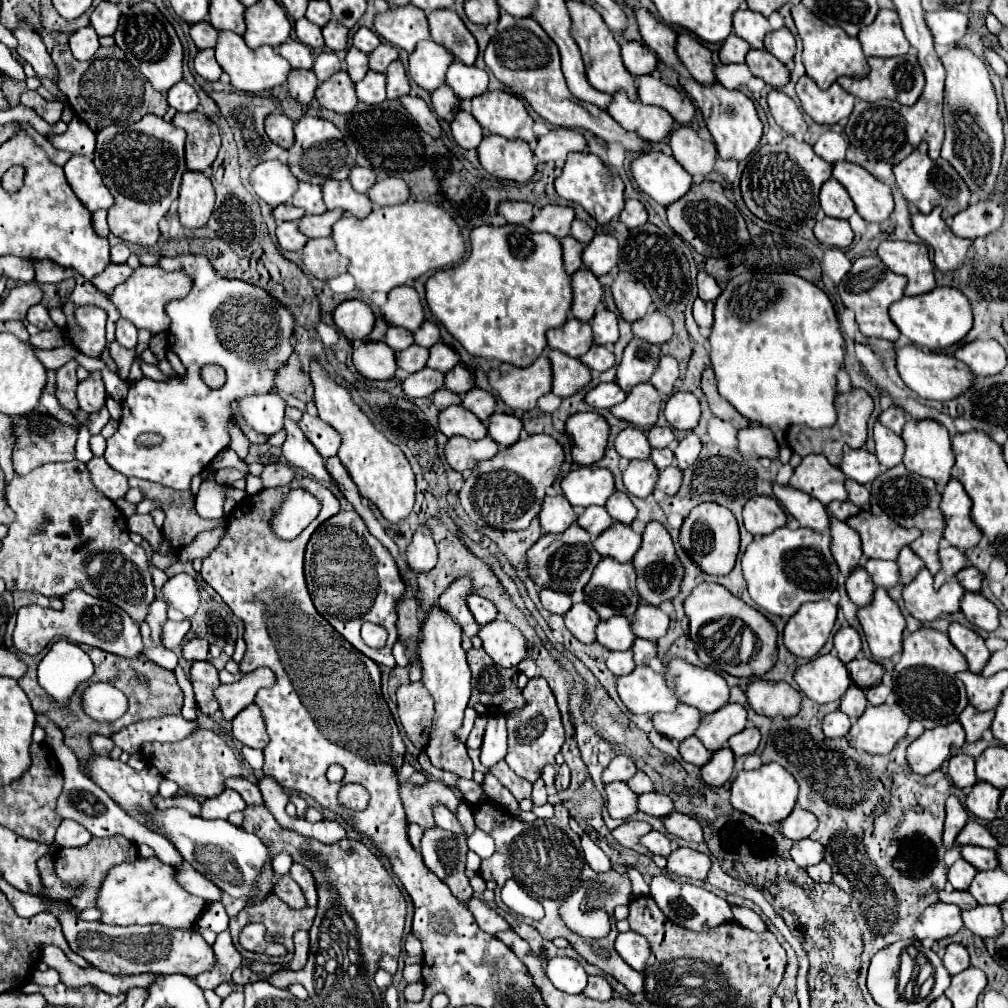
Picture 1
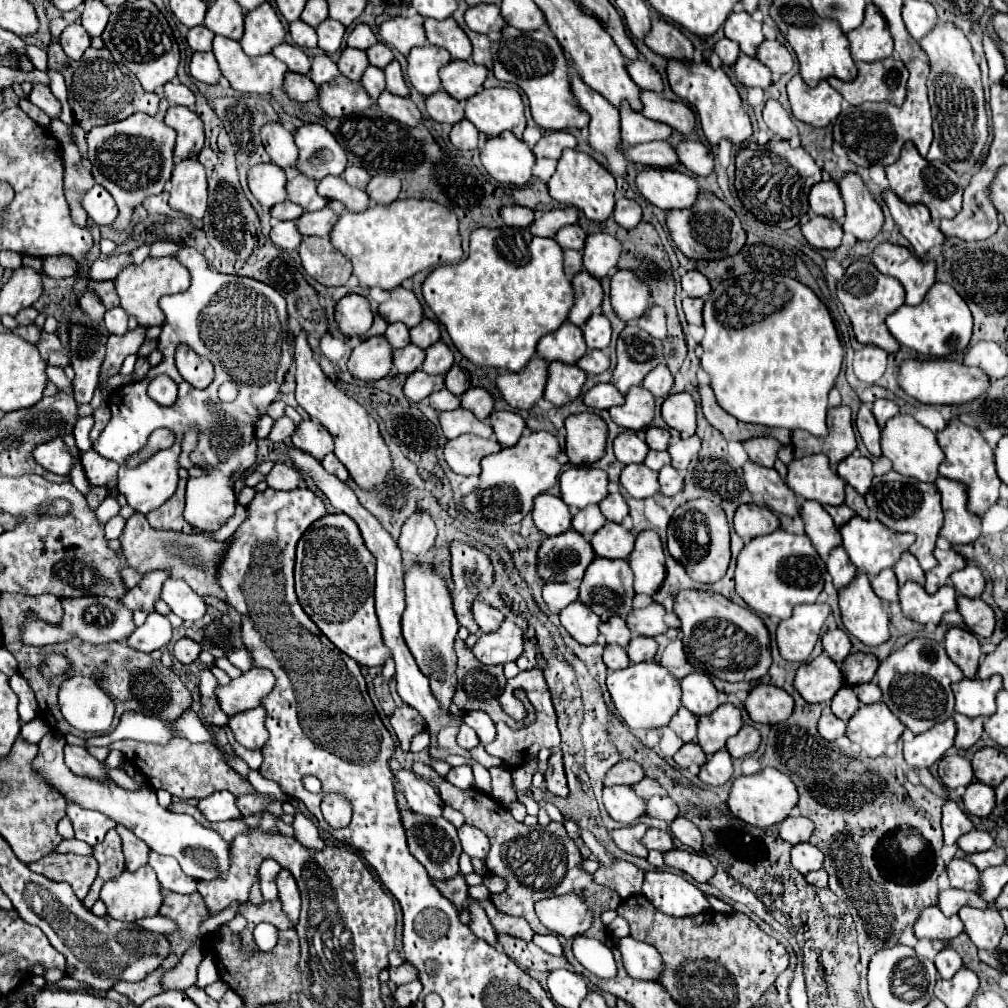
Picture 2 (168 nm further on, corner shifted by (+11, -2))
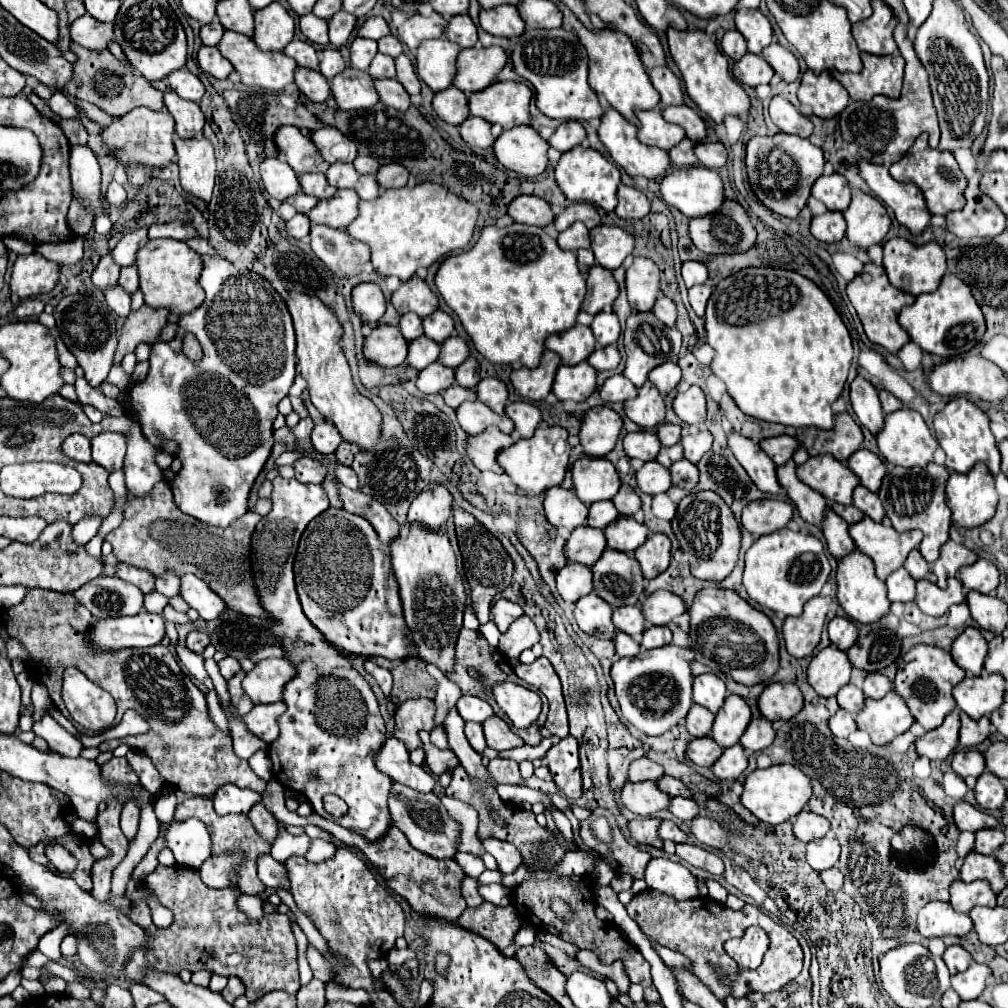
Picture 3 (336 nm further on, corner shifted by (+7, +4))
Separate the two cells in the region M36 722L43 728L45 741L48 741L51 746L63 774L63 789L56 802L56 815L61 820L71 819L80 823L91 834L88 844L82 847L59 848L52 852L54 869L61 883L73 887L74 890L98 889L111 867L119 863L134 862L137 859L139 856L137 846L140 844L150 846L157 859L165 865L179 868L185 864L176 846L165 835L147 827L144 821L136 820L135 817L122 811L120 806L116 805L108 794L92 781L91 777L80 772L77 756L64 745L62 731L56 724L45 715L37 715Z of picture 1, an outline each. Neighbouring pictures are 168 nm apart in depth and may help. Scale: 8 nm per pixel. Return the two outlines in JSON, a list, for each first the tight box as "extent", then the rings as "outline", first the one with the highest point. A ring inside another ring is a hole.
[{"extent":[36,715,185,868],"outline":[[[37,715],[36,722],[43,728],[45,741],[48,741],[51,746],[63,774],[63,789],[55,806],[55,812],[59,819],[71,819],[76,823],[80,823],[90,832],[91,836],[97,838],[119,835],[132,841],[136,846],[140,844],[148,845],[154,850],[155,856],[161,863],[173,868],[179,868],[185,864],[184,858],[180,856],[176,846],[165,835],[153,830],[151,827],[147,827],[144,821],[136,820],[135,817],[131,817],[122,811],[120,806],[116,805],[108,794],[92,781],[91,777],[80,772],[77,756],[69,747],[64,745],[62,731],[56,724],[52,723],[45,715]]]},{"extent":[52,835,139,890],"outline":[[[119,835],[108,838],[91,836],[88,844],[82,847],[59,848],[52,854],[57,877],[61,879],[61,883],[73,887],[74,890],[98,889],[111,867],[119,863],[134,862],[139,856],[136,844]]]}]

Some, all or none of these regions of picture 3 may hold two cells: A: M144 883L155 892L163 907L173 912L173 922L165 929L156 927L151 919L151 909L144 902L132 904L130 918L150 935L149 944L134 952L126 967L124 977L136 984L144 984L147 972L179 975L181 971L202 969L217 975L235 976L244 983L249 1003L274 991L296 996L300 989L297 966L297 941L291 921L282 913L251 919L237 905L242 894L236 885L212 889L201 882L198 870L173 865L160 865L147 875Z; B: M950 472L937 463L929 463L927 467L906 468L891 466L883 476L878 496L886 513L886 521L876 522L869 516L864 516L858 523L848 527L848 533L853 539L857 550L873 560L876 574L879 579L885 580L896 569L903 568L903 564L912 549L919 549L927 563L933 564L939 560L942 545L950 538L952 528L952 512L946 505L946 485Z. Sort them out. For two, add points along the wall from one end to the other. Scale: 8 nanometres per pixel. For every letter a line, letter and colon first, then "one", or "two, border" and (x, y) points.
A: one
B: two, border (886, 522), (889, 522), (899, 531), (910, 528), (918, 529), (923, 535), (918, 547)

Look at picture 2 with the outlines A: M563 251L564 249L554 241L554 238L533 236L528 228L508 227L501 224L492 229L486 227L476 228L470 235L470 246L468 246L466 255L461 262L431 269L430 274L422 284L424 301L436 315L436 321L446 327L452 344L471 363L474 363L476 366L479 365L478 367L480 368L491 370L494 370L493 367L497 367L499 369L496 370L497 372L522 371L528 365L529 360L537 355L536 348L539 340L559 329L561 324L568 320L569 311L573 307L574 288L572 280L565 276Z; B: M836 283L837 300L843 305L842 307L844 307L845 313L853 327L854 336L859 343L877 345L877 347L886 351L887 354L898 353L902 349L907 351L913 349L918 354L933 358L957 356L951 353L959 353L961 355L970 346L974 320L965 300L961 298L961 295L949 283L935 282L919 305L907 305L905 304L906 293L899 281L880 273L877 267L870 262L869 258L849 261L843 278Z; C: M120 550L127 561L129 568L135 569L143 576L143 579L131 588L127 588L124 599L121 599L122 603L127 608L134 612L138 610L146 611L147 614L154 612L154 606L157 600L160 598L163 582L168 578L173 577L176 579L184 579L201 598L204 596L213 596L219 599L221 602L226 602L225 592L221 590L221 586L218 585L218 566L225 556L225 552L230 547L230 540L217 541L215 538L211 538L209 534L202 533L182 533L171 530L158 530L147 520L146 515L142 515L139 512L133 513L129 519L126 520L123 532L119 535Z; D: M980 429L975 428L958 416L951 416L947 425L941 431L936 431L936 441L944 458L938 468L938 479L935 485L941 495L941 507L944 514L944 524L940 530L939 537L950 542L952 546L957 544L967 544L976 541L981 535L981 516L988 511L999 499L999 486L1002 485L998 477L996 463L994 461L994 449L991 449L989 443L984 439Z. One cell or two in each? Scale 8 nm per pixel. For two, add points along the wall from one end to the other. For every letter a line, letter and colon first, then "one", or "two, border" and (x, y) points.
A: one
B: two, border (904, 304), (899, 306), (885, 319), (888, 331), (903, 348)
C: two, border (144, 575), (151, 570), (163, 569), (168, 573), (169, 577)
D: two, border (939, 476), (945, 476), (961, 482), (966, 487), (967, 507), (980, 516)

